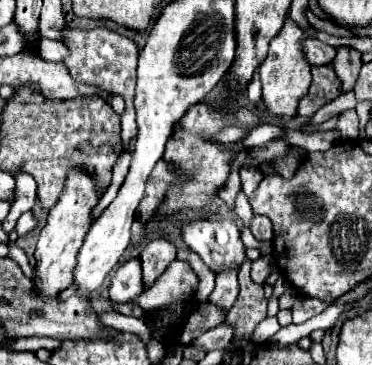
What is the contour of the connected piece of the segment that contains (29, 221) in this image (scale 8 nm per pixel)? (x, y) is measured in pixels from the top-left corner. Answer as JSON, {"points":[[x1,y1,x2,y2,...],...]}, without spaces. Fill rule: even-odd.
{"points":[[22,215,22,217,18,219,18,223,16,223,16,231,18,231,20,235,32,233,32,231,38,227,38,223,40,223,40,219,38,219,36,215]]}

